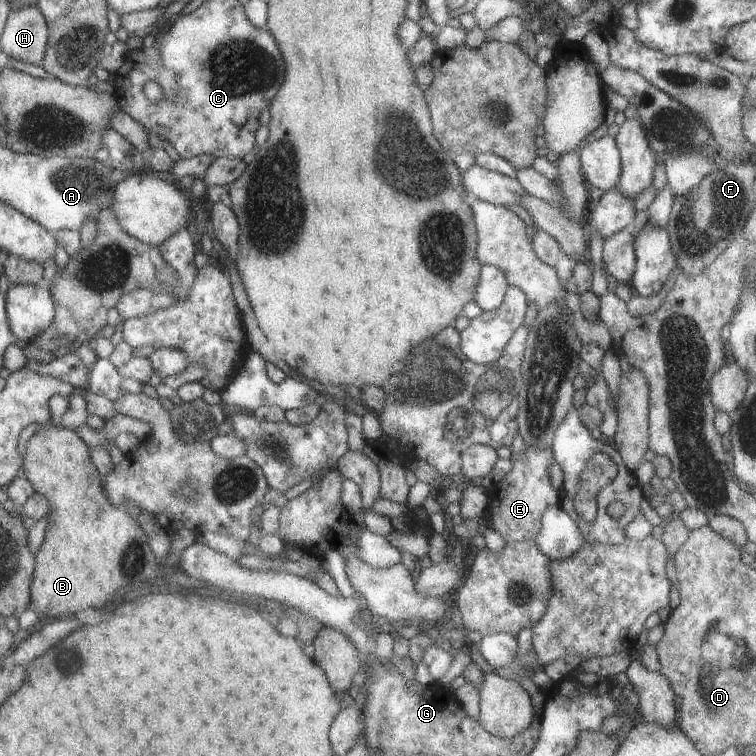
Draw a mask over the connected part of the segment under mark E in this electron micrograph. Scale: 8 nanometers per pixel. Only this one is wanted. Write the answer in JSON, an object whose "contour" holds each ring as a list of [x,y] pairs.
{"contour":[[[526,445],[522,458],[512,462],[511,470],[503,479],[493,483],[486,490],[488,508],[485,523],[500,534],[503,542],[532,539],[540,529],[540,518],[549,506],[557,505],[560,500],[559,490],[554,490],[548,483],[548,466],[553,463],[551,449],[542,449]]]}

